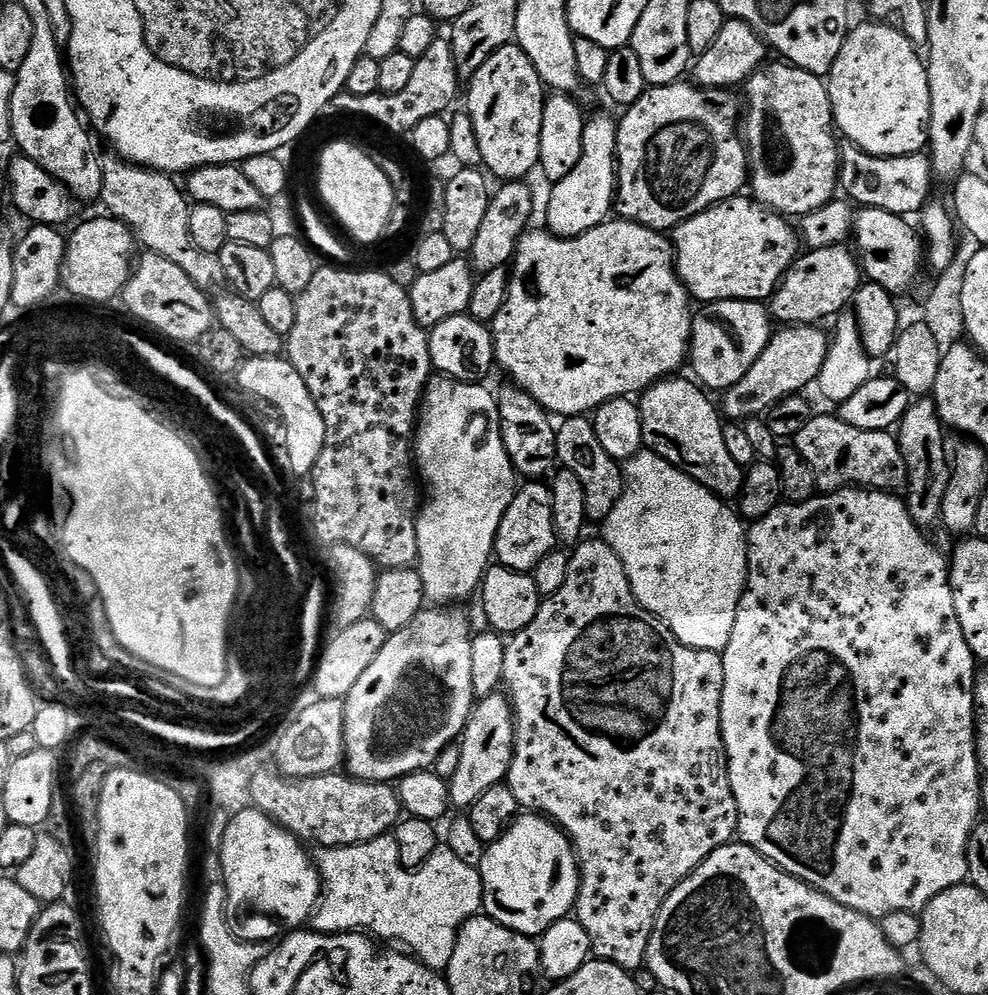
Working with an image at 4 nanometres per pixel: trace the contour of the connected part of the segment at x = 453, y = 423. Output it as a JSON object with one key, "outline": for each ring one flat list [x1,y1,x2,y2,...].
{"outline":[[436,374,424,388,418,409,414,460,427,496,416,518,418,571,424,587,424,599,432,606,456,606,464,602,460,600,468,600,471,596,473,599,477,595,494,556,496,531,518,491,518,473,507,456,499,432,496,396,492,392,488,393,484,387,480,382,454,380,451,376]]}

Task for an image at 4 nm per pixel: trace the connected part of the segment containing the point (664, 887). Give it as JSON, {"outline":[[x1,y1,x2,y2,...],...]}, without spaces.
{"outline":[[602,538,588,539,581,539,571,549,570,570,562,590,547,597,541,603,538,614,534,614,534,622,530,622,526,630,515,633,504,645,502,688,508,703,512,705,512,715,516,717,514,748,506,783,510,790,514,790,514,798,518,798,521,809,551,820,557,828,563,828,564,835,572,841,572,851,576,854,576,863,580,865,580,889,574,918,582,930,590,934,592,956,635,973,636,968,645,967,654,922,668,895,703,860,714,854,714,850,723,844,733,843,737,835,738,802,734,802,734,790,730,790,728,755,720,729,724,658,719,652,691,648,676,639,676,635,657,616,649,614,636,601,626,578,626,566,622,558,618,558,618,554,614,554,614,550]]}

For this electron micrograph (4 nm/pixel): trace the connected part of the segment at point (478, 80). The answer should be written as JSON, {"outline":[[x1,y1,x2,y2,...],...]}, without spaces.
{"outline":[[507,44,482,62,467,88,466,110,474,122,474,134,478,134,483,167,500,182,520,182,532,171,535,173,540,162,546,89,538,70,534,70,534,62,519,44]]}

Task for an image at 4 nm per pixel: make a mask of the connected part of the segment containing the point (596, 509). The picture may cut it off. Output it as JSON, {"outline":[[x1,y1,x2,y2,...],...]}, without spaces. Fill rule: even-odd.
{"outline":[[587,415,569,416,559,421,556,428,557,461,566,470,570,470,582,482,582,490,586,490,586,514,589,521,602,522,614,510,618,498,624,489,624,473,621,465,606,450,602,450,602,442,598,442,596,425]]}

